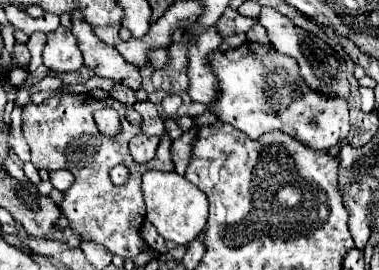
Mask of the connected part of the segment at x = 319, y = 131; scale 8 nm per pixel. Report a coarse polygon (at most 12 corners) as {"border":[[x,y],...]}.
{"border":[[271,44],[211,52],[213,114],[249,138],[329,150],[347,102],[305,86]]}

